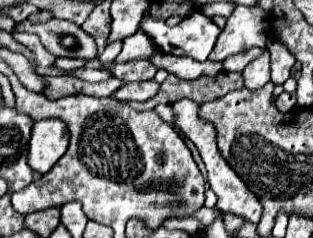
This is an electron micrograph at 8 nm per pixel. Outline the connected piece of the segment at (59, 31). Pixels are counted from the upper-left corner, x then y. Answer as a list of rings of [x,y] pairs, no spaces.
[[[49,19],[45,23],[23,21],[19,29],[39,35],[45,49],[55,57],[79,57],[87,61],[97,57],[97,45],[93,37],[89,37],[81,27],[77,27],[71,21],[61,19]]]

